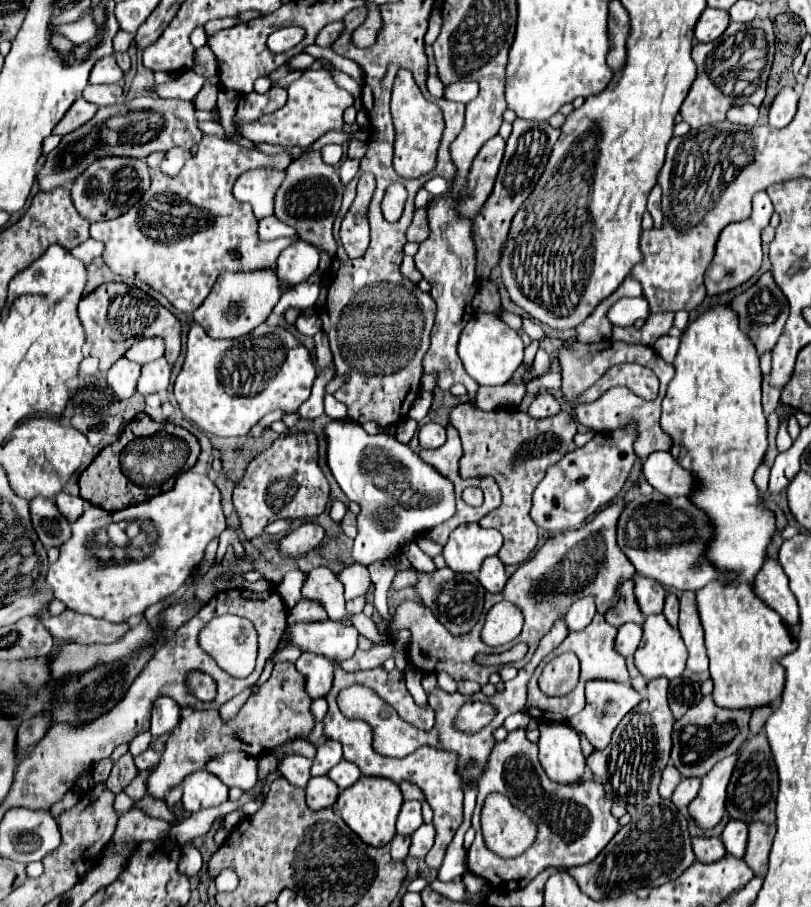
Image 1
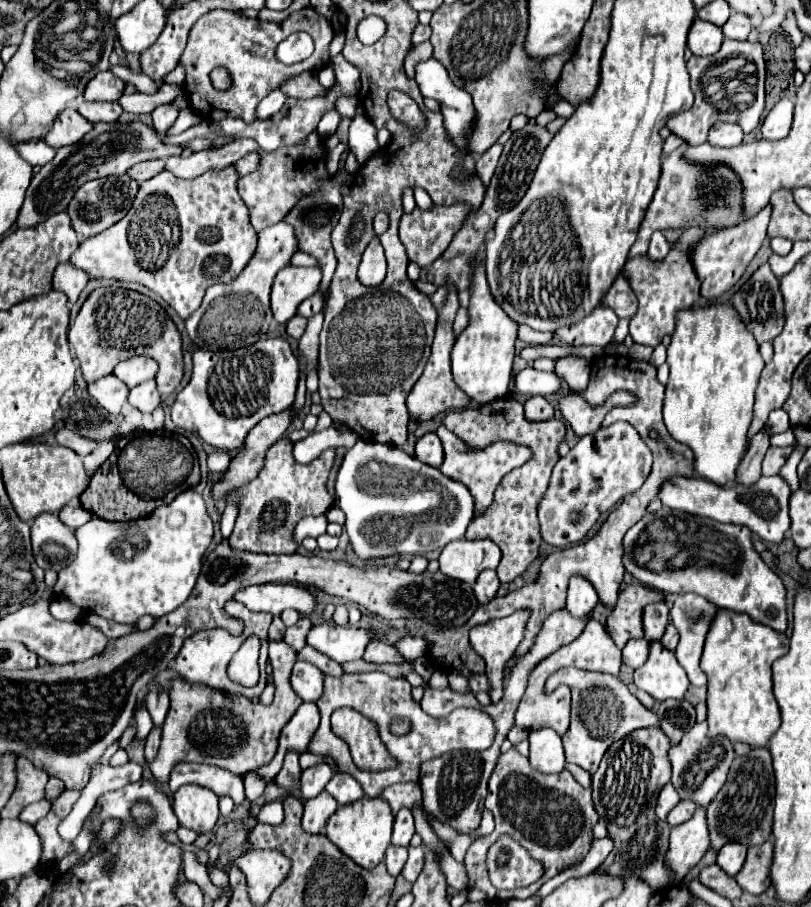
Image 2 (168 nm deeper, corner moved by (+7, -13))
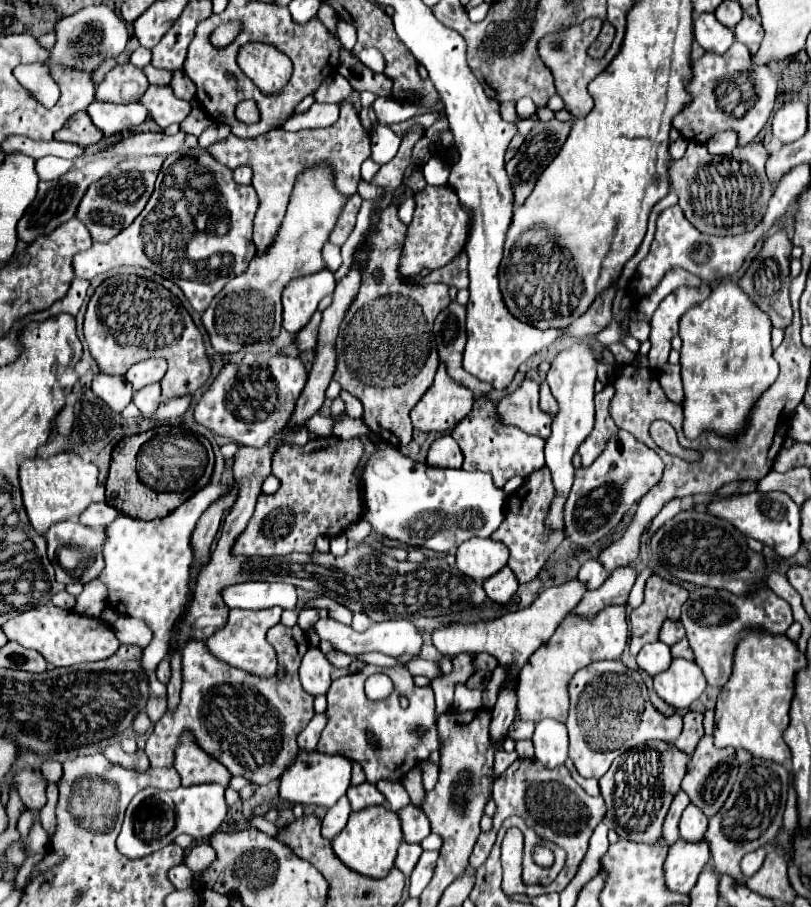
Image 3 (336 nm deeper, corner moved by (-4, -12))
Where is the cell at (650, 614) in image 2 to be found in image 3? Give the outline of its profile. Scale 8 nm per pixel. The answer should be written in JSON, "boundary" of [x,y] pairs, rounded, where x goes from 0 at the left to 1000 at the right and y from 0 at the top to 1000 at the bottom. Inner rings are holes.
{"boundary":[[[822,682],[822,685],[818,687],[818,691],[815,691],[813,707],[818,707],[820,711],[832,711],[842,700],[845,700],[845,691],[840,689],[840,685]]]}

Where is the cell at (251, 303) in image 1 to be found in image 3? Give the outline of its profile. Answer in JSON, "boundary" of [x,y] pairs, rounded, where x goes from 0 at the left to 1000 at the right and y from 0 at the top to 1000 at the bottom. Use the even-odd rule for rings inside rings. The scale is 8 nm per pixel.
{"boundary":[[[388,182],[369,193],[351,241],[329,277],[324,277],[324,281],[314,281],[305,299],[295,305],[287,305],[248,347],[265,387],[292,389],[314,378],[332,378],[344,369],[346,321],[354,310],[398,297],[396,272],[403,268],[408,250],[413,250],[423,219],[428,217],[413,211],[408,204],[408,189],[403,184]]]}

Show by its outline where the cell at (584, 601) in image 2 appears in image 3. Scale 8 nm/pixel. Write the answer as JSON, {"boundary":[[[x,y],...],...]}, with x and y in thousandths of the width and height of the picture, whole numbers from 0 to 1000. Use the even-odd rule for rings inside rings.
{"boundary":[[[726,616],[716,623],[716,627],[711,632],[711,641],[716,641],[724,649],[734,649],[734,647],[744,645],[748,634],[751,632],[744,627],[744,623],[739,623],[734,616]]]}

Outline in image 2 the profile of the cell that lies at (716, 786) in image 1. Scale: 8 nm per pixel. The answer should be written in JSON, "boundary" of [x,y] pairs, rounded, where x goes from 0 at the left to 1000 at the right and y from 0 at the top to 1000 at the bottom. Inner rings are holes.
{"boundary":[[[861,891],[853,904],[829,913],[821,953],[826,961],[831,961],[829,966],[834,975],[841,975],[846,964],[863,950],[868,939],[875,935],[868,897],[871,897],[871,891]]]}

